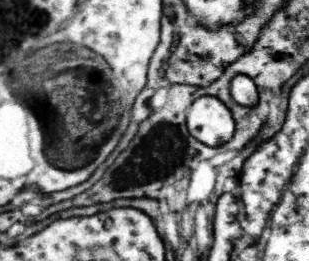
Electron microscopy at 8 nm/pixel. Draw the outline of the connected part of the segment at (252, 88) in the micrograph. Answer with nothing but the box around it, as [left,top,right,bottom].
[231,75,259,107]

